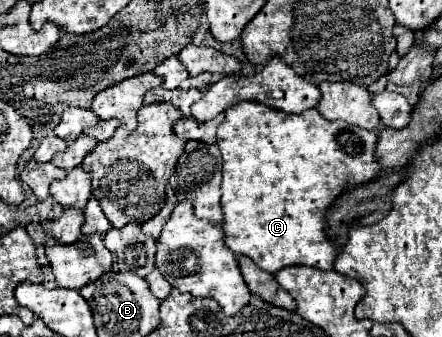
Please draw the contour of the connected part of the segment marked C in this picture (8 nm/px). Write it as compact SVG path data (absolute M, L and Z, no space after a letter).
M242 102L226 110L226 120L218 128L218 148L222 152L222 212L226 246L254 260L262 270L276 274L286 266L316 266L334 270L336 244L326 236L326 212L334 200L350 186L374 180L380 172L376 158L378 132L368 132L346 122L330 122L316 108L302 114L284 114L258 102Z

